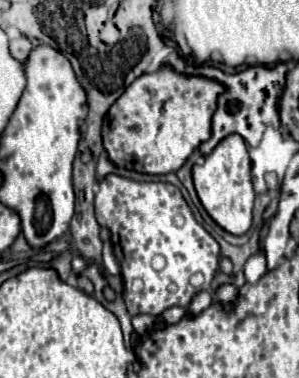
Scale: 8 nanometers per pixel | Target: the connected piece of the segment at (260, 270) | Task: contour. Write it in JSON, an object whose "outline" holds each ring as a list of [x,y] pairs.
{"outline":[[[257,251],[255,255],[251,255],[245,263],[245,277],[249,283],[257,283],[259,277],[263,277],[267,273],[267,267],[265,267],[265,253],[263,251]]]}

